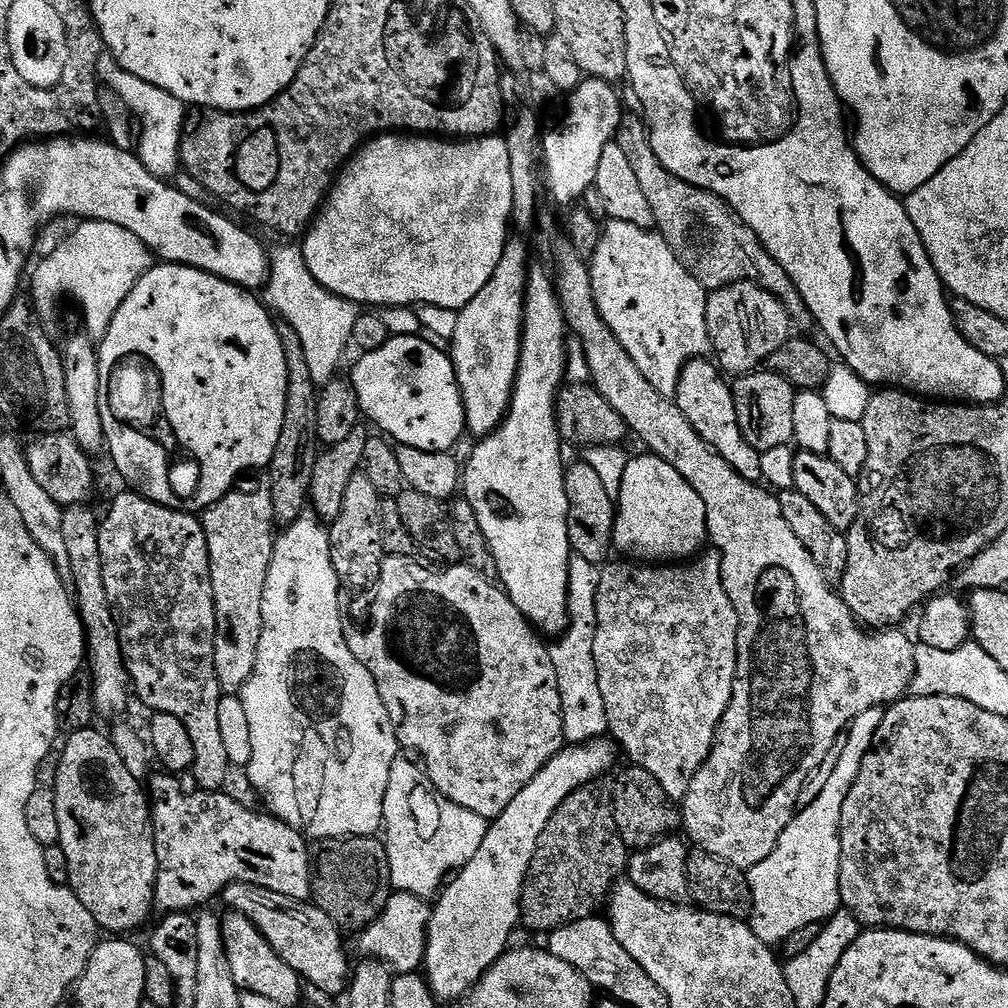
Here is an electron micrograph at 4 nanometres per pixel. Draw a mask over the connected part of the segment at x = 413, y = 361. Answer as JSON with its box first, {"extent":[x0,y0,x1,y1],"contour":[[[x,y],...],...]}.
{"extent":[350,334,465,452],"contour":[[[396,334],[386,343],[365,351],[364,356],[352,368],[350,383],[360,411],[377,424],[385,437],[391,438],[397,445],[406,444],[431,452],[447,452],[455,449],[456,439],[465,435],[464,403],[460,387],[456,381],[456,371],[452,365],[451,355],[440,348],[435,348],[423,335]]]}

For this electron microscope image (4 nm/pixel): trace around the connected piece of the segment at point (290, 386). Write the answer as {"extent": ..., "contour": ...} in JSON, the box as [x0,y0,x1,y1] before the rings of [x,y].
{"extent":[268,319,320,526],"contour":[[[279,319],[276,329],[279,342],[282,343],[282,352],[286,357],[287,390],[282,429],[268,467],[268,474],[270,474],[268,487],[271,490],[273,519],[279,525],[287,526],[302,514],[307,505],[310,478],[313,476],[314,462],[320,453],[320,440],[316,434],[319,393],[318,385],[313,382],[310,368],[306,363],[306,352],[299,335],[294,331],[294,326],[286,323],[284,319]]]}

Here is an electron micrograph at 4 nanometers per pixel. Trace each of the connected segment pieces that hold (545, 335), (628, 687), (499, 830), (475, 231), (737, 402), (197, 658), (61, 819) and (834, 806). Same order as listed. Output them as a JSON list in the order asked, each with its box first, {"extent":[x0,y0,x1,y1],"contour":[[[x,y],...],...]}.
[{"extent":[462,267,574,634],"contour":[[[533,267],[528,274],[528,289],[524,295],[524,329],[520,335],[520,361],[511,403],[499,427],[477,443],[480,445],[462,468],[462,496],[470,502],[470,506],[474,506],[474,514],[478,514],[478,526],[482,526],[482,534],[488,539],[488,549],[494,554],[499,583],[528,623],[544,634],[561,633],[566,626],[568,559],[574,555],[568,537],[568,499],[564,485],[566,465],[559,456],[562,439],[556,427],[556,396],[566,380],[569,347],[553,273],[549,269],[547,272],[544,268]]]},{"extent":[594,550,738,802],"contour":[[[715,550],[705,551],[703,554],[697,555],[695,558],[689,559],[687,562],[664,562],[657,566],[652,562],[624,562],[628,564],[611,564],[611,562],[603,565],[600,573],[600,581],[598,582],[598,590],[596,591],[596,633],[594,634],[594,666],[598,670],[598,690],[602,690],[602,702],[606,702],[606,718],[608,719],[608,732],[611,739],[618,745],[619,751],[629,756],[631,763],[638,768],[650,770],[650,774],[654,774],[654,778],[658,778],[658,782],[666,794],[674,802],[683,801],[684,795],[688,792],[688,784],[692,780],[697,769],[704,764],[705,757],[708,756],[709,749],[712,748],[712,741],[716,736],[716,725],[719,724],[721,718],[724,717],[724,711],[728,709],[728,703],[732,697],[732,687],[734,686],[734,678],[736,677],[736,647],[738,646],[738,614],[734,610],[734,602],[730,602],[730,594],[726,594],[726,586],[722,582],[722,574],[720,573],[720,554]]]},{"extent":[422,738,617,1002],"contour":[[[589,738],[583,744],[561,747],[544,763],[542,770],[518,790],[506,810],[489,823],[486,838],[482,838],[482,846],[478,846],[474,858],[443,885],[440,901],[430,908],[422,965],[437,1001],[455,1002],[467,995],[509,947],[508,939],[516,924],[518,928],[521,923],[520,890],[528,876],[528,866],[536,855],[538,838],[552,817],[552,811],[569,792],[593,783],[599,772],[606,771],[615,762],[616,756],[617,745],[608,738]]]},{"extent":[302,134,514,310],"contour":[[[380,134],[369,139],[343,165],[342,171],[337,175],[322,207],[311,221],[310,227],[303,237],[304,244],[302,243],[306,266],[323,288],[352,301],[357,306],[430,304],[459,310],[466,307],[476,297],[478,290],[482,290],[482,286],[486,286],[486,282],[490,282],[490,278],[502,258],[502,250],[510,239],[514,185],[510,182],[510,150],[507,139],[500,134],[485,134],[475,138],[464,138],[459,142],[449,142],[447,139],[440,138],[437,139],[440,141],[435,144],[432,140],[435,139],[421,138],[416,134]]]},{"extent":[732,370,796,452],"contour":[[[771,370],[746,372],[735,377],[732,384],[734,406],[738,410],[738,426],[742,426],[742,434],[750,446],[765,452],[779,444],[788,444],[796,435],[794,426],[794,402],[796,392],[791,382],[784,376]]]},{"extent":[98,490,230,790],"contour":[[[127,490],[108,508],[108,517],[101,519],[98,524],[98,550],[102,558],[102,578],[106,582],[106,598],[110,598],[112,612],[116,615],[116,629],[120,631],[120,649],[124,655],[124,665],[128,671],[131,687],[140,695],[140,700],[146,707],[152,708],[153,713],[169,712],[190,730],[190,742],[194,745],[194,762],[190,769],[190,776],[197,780],[199,787],[204,790],[220,790],[228,780],[230,765],[226,758],[226,749],[222,743],[222,734],[218,727],[218,702],[222,689],[216,671],[214,670],[214,646],[216,645],[216,607],[214,606],[214,590],[212,589],[212,575],[210,574],[210,558],[208,557],[208,543],[204,533],[204,525],[193,513],[179,508],[167,508],[164,504],[156,504],[141,496],[135,490]]]},{"extent":[54,726,158,934],"contour":[[[96,726],[80,728],[76,732],[67,733],[68,741],[64,744],[64,749],[59,749],[60,765],[58,766],[58,774],[54,791],[56,793],[56,805],[58,806],[58,834],[60,835],[60,845],[63,852],[66,853],[66,866],[68,867],[67,887],[71,888],[72,893],[78,898],[78,902],[82,902],[82,906],[86,906],[86,910],[90,910],[90,914],[94,918],[97,929],[106,931],[108,934],[132,934],[139,924],[144,924],[148,920],[148,915],[154,912],[154,895],[156,893],[156,871],[158,870],[158,858],[154,850],[154,830],[152,829],[152,809],[147,791],[142,787],[141,781],[134,778],[134,774],[130,774],[130,770],[126,770],[126,762],[122,762],[122,754],[118,754],[118,750],[114,746],[111,735],[107,731],[99,732]]]},{"extent":[746,736,866,946],"contour":[[[852,736],[846,740],[844,749],[842,744],[835,753],[836,765],[829,770],[820,793],[788,821],[771,854],[747,869],[746,888],[752,891],[750,923],[766,945],[776,946],[779,940],[788,939],[803,924],[818,919],[823,912],[831,913],[831,908],[840,904],[842,802],[862,766],[866,751],[865,737],[863,740],[860,736]]]}]

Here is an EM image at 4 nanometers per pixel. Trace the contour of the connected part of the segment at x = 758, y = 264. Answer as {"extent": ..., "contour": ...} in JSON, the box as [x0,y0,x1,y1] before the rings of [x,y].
{"extent":[618,111,809,321],"contour":[[[628,111],[621,115],[618,142],[622,150],[626,150],[630,166],[634,166],[634,175],[642,185],[646,202],[650,202],[655,227],[666,238],[682,266],[686,266],[686,270],[698,278],[703,288],[715,290],[738,280],[750,280],[777,296],[793,321],[809,319],[806,302],[802,294],[798,294],[790,274],[786,274],[786,270],[774,262],[754,230],[750,230],[750,226],[740,220],[731,206],[721,196],[694,186],[662,166],[654,154],[651,135],[641,117],[639,120],[634,113]]]}

